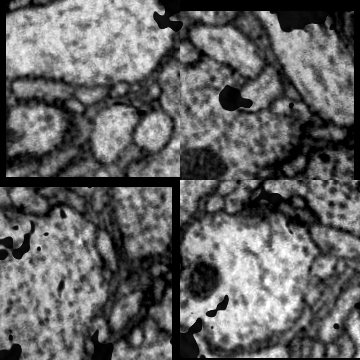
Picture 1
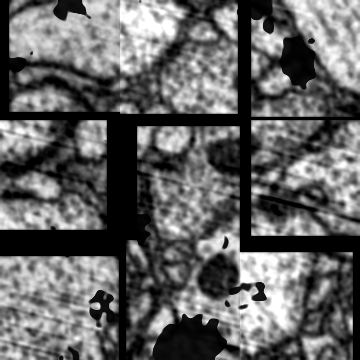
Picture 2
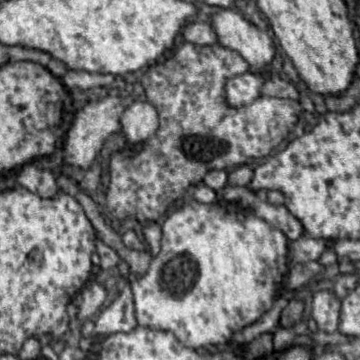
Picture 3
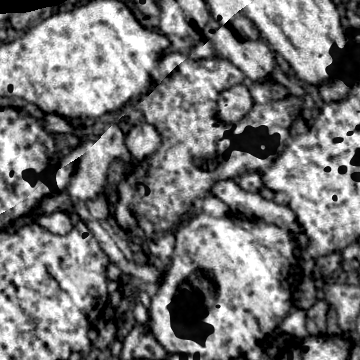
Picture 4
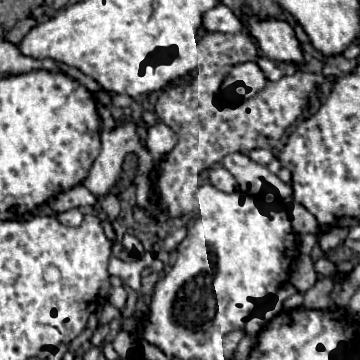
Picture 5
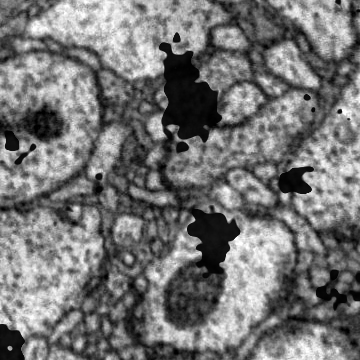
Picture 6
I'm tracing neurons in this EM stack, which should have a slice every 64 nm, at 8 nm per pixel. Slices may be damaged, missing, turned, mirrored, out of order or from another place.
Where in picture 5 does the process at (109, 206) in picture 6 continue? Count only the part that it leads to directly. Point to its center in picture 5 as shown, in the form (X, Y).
(111, 205)

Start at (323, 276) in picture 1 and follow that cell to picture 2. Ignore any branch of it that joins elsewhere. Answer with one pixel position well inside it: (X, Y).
(327, 265)

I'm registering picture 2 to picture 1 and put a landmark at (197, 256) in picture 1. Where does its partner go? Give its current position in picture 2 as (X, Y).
(213, 251)

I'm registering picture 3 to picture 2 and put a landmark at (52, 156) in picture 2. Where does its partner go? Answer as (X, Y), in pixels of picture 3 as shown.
(44, 147)

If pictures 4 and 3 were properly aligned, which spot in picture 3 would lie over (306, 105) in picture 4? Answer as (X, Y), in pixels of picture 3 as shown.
(309, 106)

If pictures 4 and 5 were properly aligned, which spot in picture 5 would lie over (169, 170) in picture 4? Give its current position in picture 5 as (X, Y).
(182, 168)

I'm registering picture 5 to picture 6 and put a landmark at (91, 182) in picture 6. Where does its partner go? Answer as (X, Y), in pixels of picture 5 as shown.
(93, 197)

